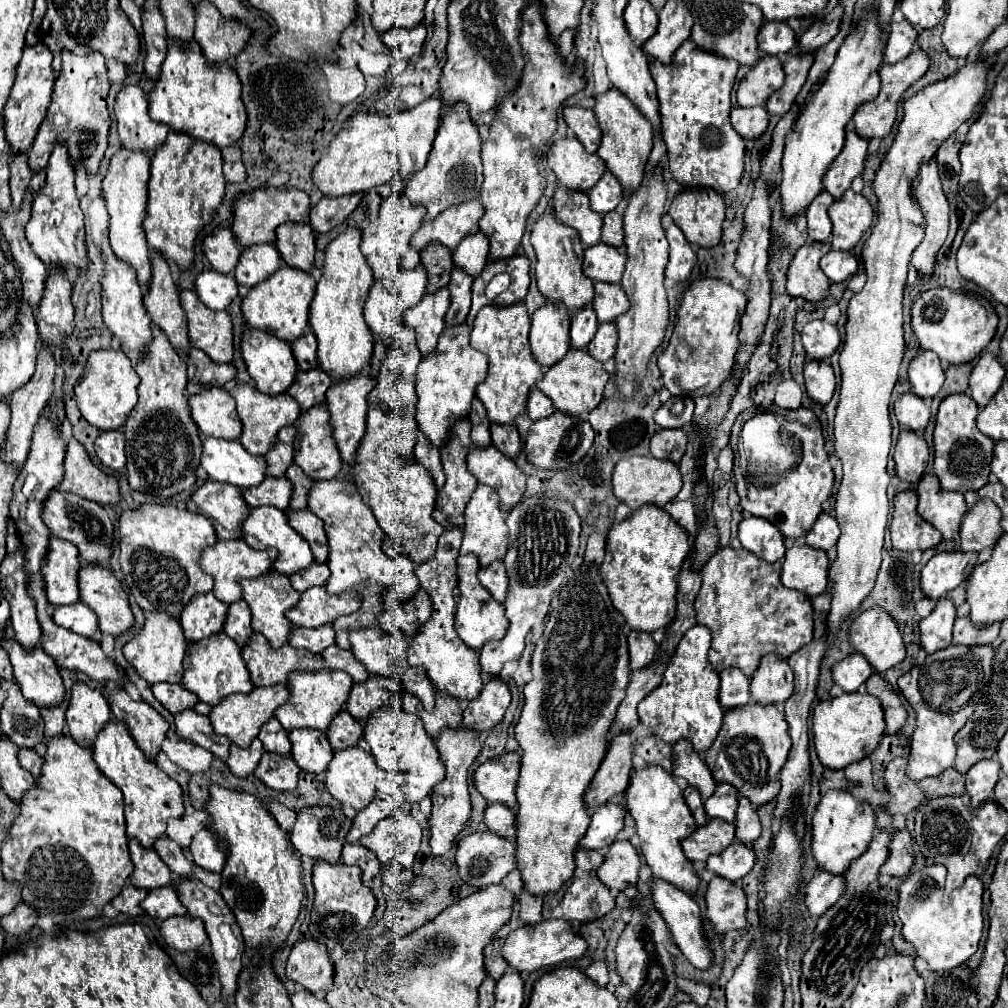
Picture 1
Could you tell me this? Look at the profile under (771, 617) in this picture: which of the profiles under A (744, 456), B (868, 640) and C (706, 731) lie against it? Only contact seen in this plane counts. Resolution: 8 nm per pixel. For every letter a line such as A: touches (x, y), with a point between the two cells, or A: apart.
A: touches (759, 556)
B: apart
C: touches (710, 646)

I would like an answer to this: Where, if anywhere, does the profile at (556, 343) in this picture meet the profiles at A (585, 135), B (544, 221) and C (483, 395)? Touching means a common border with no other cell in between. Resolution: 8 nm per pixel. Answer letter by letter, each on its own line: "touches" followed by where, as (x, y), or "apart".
A: apart
B: touches (561, 303)
C: touches (530, 344)

